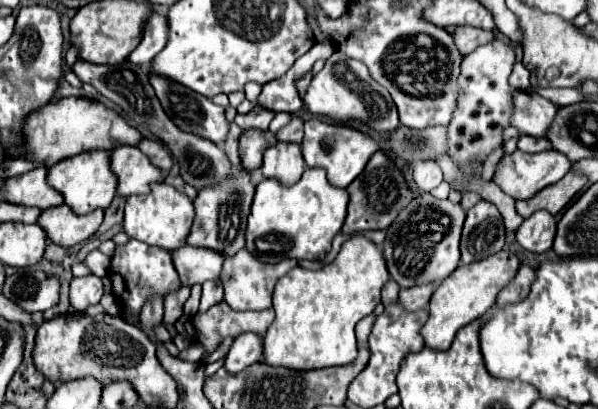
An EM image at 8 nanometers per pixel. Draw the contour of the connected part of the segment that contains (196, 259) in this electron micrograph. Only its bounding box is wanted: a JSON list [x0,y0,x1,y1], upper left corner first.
[173,245,225,287]

